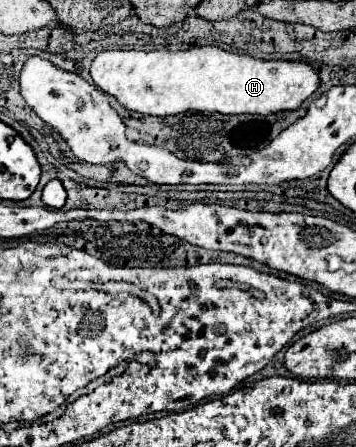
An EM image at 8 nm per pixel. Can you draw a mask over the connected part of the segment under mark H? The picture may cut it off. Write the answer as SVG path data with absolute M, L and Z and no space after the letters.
M194 46L176 52L106 50L94 58L90 76L100 90L114 96L122 106L150 116L174 116L190 110L268 116L298 110L320 84L318 74L306 62L256 60L216 46Z

